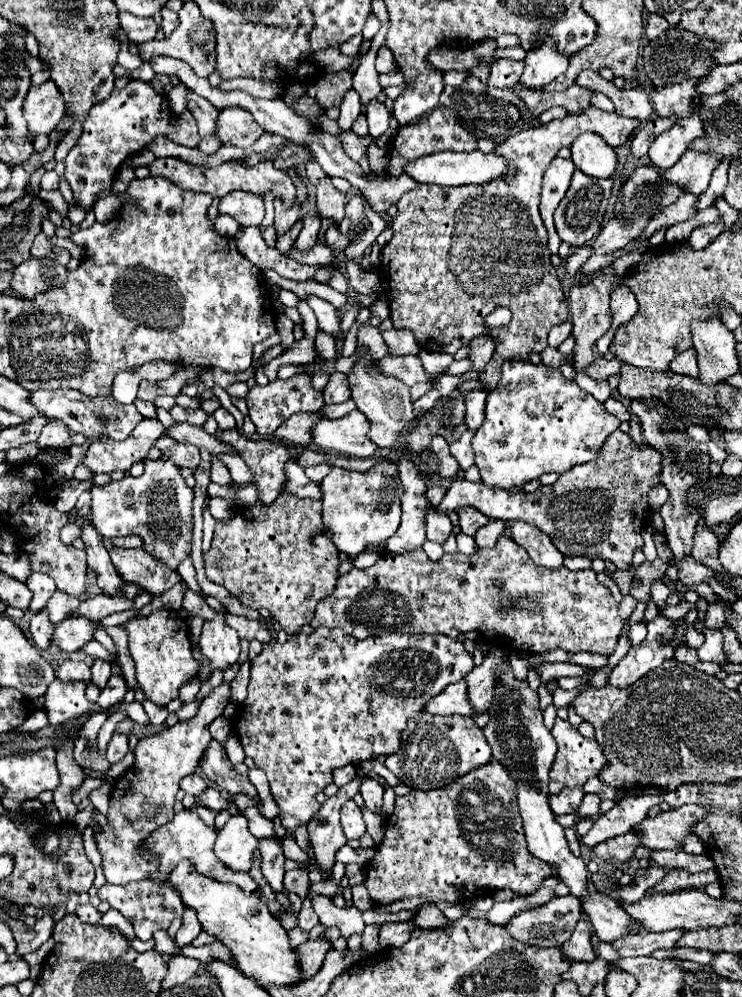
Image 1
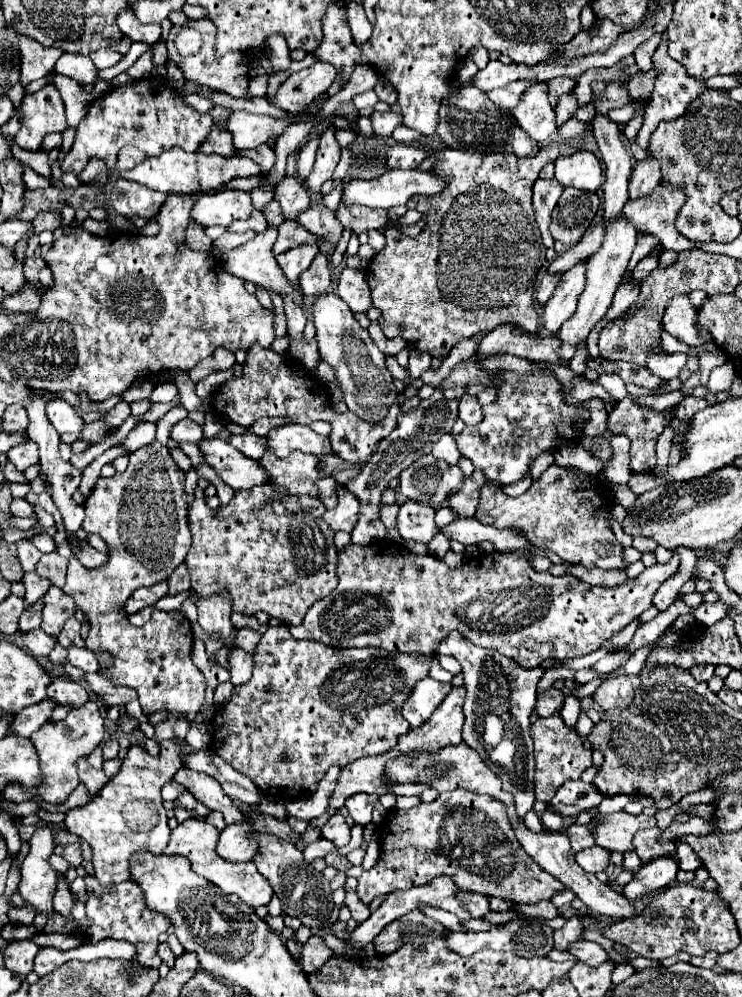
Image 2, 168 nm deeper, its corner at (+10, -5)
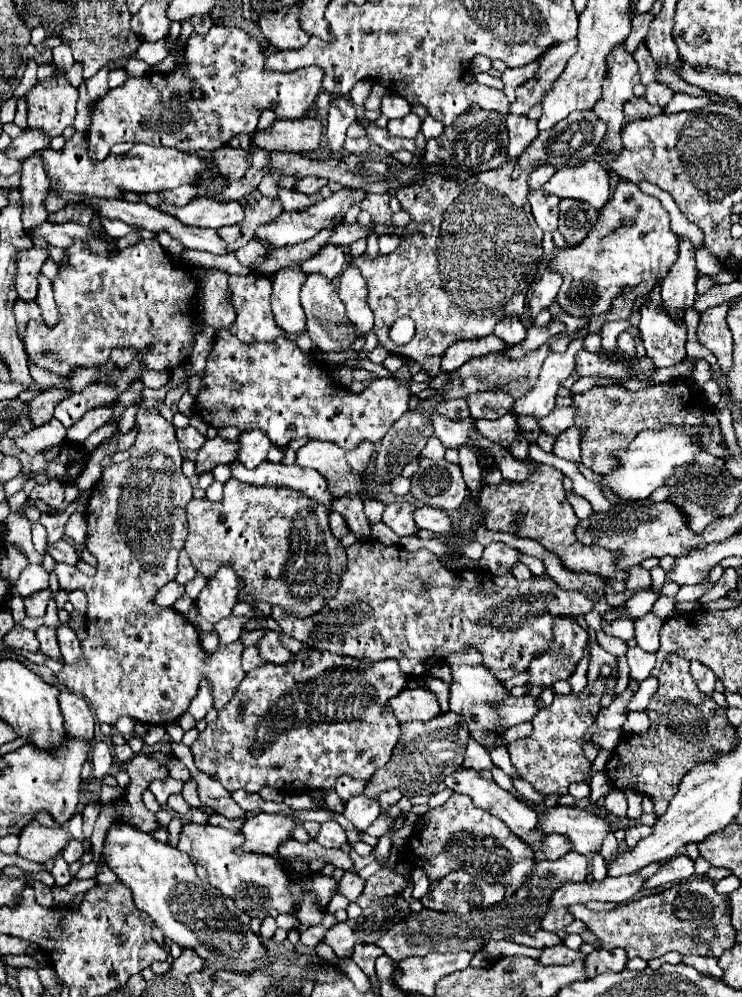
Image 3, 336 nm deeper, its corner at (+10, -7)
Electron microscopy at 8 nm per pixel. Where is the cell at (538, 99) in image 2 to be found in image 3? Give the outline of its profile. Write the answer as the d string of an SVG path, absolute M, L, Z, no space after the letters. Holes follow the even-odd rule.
M508 114L506 128L508 128L508 136L510 136L508 158L518 158L526 150L526 144L530 144L530 140L538 138L538 124L536 124L536 120L530 120L528 116Z

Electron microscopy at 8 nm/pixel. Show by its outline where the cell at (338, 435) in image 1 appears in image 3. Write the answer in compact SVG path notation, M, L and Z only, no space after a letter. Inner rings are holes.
M242 432L238 442L242 446L238 462L242 462L246 468L256 468L260 462L282 462L284 458L286 448L274 448L274 444L270 444L270 438L264 432Z

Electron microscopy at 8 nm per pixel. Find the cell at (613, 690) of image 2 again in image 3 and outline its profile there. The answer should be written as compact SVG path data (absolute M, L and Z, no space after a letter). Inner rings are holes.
M626 688L620 696L616 696L612 700L610 706L602 708L600 714L598 714L598 718L596 718L598 728L620 728L626 722L626 718L628 718L626 706L630 704L632 696L634 696L634 692L630 688Z

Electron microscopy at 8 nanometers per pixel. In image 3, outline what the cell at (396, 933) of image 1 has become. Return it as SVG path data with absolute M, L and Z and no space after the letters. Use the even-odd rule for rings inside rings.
M568 852L564 858L552 862L552 860L542 860L534 866L534 872L530 876L530 880L526 882L526 886L522 886L508 902L502 900L500 904L494 904L490 908L482 908L482 910L472 910L468 914L454 914L454 912L434 912L434 910L422 910L418 914L410 914L404 920L400 920L398 924L394 924L394 928L390 928L390 932L386 932L376 946L380 946L384 950L386 956L390 956L394 962L406 960L410 956L426 956L430 952L460 952L462 948L468 950L482 950L482 944L486 940L504 940L508 934L516 934L516 932L530 932L534 934L536 930L540 930L540 920L542 916L548 912L548 900L550 894L554 892L554 888L558 888L562 882L572 880L572 882L582 882L586 880L590 872L590 862L586 856L578 854L578 852Z

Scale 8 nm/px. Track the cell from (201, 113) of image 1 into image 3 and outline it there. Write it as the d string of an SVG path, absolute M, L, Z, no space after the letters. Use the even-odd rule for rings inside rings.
M222 146L222 148L214 150L212 156L214 156L218 172L222 172L224 176L228 176L230 180L242 178L244 172L246 172L246 168L248 168L242 150L234 150L230 146Z

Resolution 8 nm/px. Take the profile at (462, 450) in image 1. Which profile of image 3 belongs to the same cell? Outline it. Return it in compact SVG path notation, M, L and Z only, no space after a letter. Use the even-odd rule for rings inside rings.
M430 438L428 444L426 444L426 448L422 450L422 456L432 458L432 460L442 460L444 454L446 454L446 446L442 446L438 438Z

